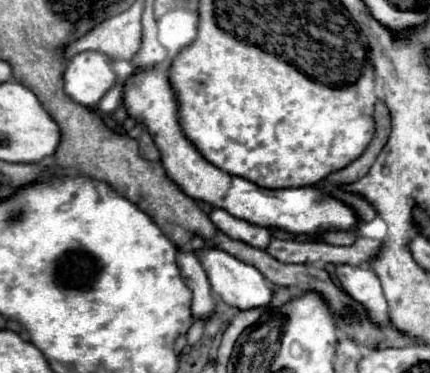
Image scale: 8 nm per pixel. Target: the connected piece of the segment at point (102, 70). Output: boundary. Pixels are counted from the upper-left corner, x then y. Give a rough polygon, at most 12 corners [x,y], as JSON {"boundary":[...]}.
{"boundary":[[96,51],[72,57],[64,91],[96,107],[118,75]]}

